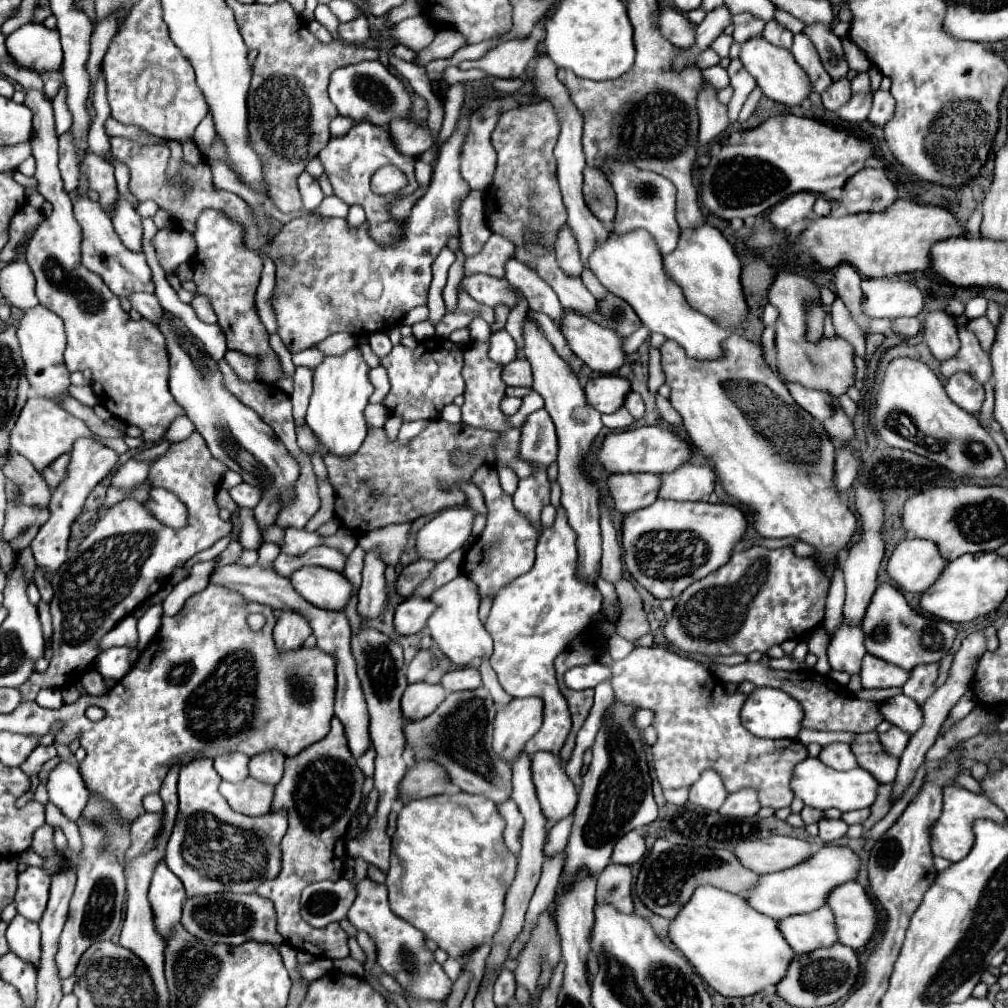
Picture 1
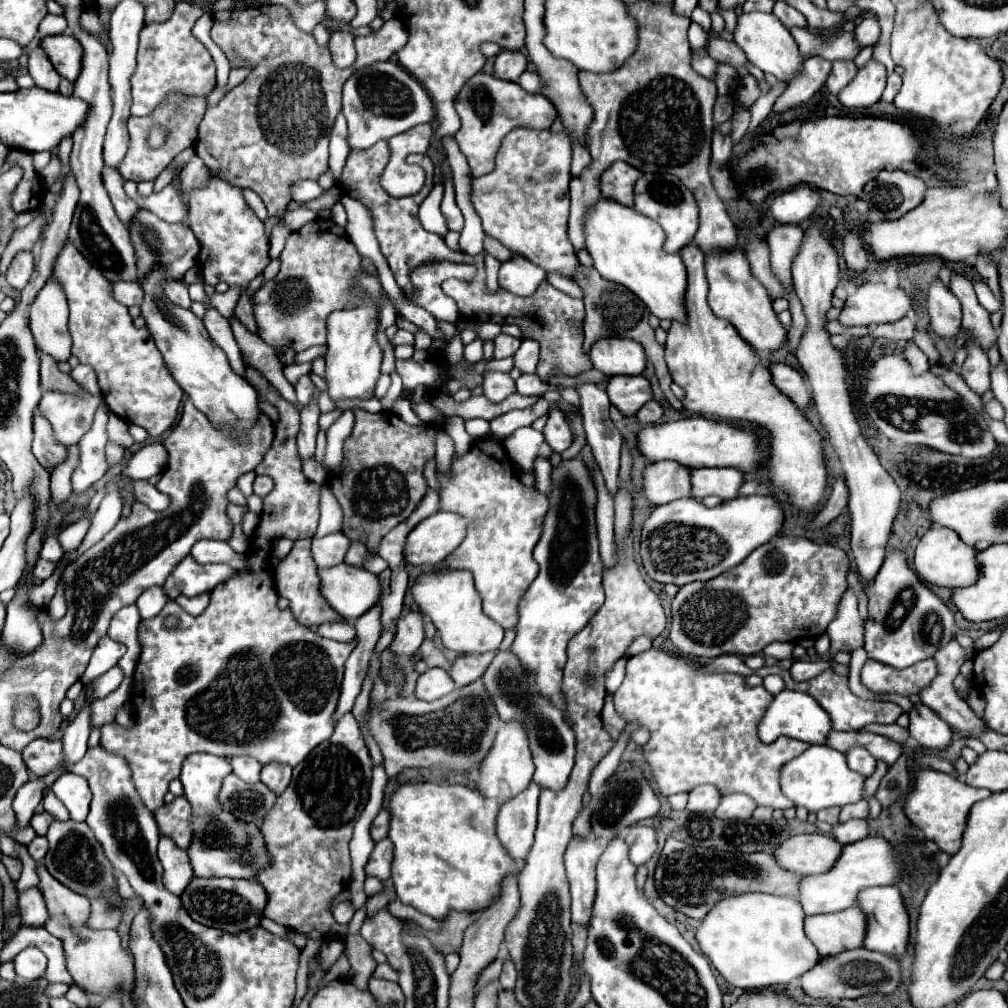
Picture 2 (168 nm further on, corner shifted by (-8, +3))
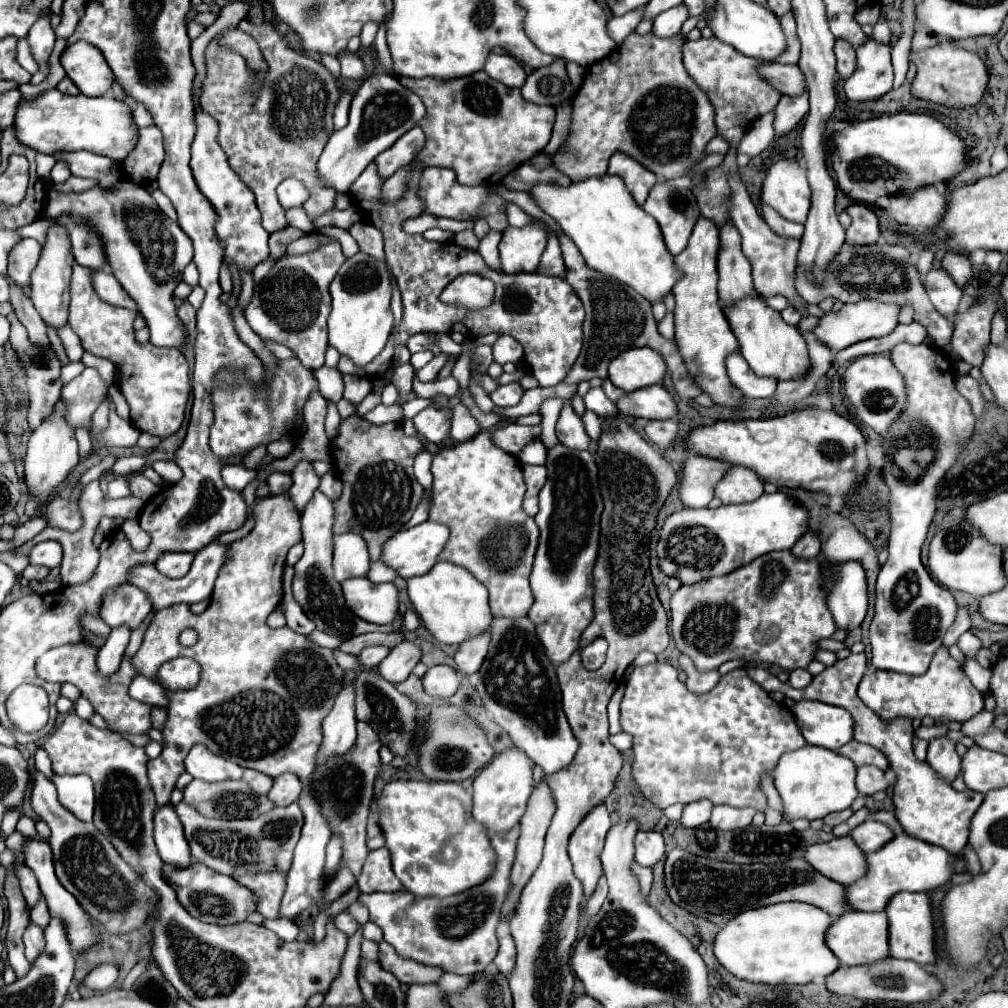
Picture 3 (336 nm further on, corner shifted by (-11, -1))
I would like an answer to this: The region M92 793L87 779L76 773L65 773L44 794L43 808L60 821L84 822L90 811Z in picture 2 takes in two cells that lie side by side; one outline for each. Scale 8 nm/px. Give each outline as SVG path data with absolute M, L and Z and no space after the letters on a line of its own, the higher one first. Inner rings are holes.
M76 773L60 775L50 787L56 798L69 811L71 820L84 822L90 811L92 793L87 779Z
M48 789L42 799L43 808L47 813L51 813L60 821L67 821L71 818L69 811L66 807L56 798L56 795L52 792L52 789Z

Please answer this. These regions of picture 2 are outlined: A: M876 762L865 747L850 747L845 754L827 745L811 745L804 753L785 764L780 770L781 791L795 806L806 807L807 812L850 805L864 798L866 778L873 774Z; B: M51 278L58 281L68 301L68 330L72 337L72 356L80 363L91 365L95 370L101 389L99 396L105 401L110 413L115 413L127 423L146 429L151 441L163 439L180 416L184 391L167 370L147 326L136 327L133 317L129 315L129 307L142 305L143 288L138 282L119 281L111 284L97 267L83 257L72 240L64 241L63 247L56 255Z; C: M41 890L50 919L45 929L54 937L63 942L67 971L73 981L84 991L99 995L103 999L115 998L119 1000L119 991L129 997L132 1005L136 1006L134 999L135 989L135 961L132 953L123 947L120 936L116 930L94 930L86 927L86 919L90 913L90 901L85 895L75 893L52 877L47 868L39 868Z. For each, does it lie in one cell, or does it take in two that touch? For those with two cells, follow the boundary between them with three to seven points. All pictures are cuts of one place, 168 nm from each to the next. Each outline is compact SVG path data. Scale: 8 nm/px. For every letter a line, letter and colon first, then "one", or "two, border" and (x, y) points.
A: two, border (844, 754), (845, 762), (865, 778)
B: two, border (112, 284), (111, 294), (116, 300), (128, 307)
C: one

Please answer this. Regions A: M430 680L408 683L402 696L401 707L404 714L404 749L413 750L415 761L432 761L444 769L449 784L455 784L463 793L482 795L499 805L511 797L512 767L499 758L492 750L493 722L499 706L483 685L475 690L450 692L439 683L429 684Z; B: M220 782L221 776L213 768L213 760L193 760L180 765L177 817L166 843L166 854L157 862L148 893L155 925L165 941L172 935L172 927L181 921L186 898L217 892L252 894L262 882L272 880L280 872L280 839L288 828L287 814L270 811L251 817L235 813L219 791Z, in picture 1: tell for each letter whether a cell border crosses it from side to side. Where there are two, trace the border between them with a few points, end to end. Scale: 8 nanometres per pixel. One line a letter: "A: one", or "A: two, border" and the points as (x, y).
A: two, border (448, 693), (431, 713), (419, 718), (405, 718)
B: two, border (164, 859), (168, 869), (180, 881), (188, 896)

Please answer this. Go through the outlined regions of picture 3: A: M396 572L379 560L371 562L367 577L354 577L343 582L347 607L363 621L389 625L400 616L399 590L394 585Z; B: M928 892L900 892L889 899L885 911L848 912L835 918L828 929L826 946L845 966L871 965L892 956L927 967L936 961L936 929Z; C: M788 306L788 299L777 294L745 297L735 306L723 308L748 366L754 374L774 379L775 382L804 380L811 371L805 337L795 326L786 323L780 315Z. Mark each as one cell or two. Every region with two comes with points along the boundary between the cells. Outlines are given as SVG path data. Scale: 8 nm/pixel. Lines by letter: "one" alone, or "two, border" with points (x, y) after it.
A: two, border (366, 578), (377, 583), (383, 581), (392, 582)
B: two, border (885, 911), (888, 922), (888, 949), (891, 955)
C: two, border (760, 295), (759, 297), (763, 301), (779, 312)

